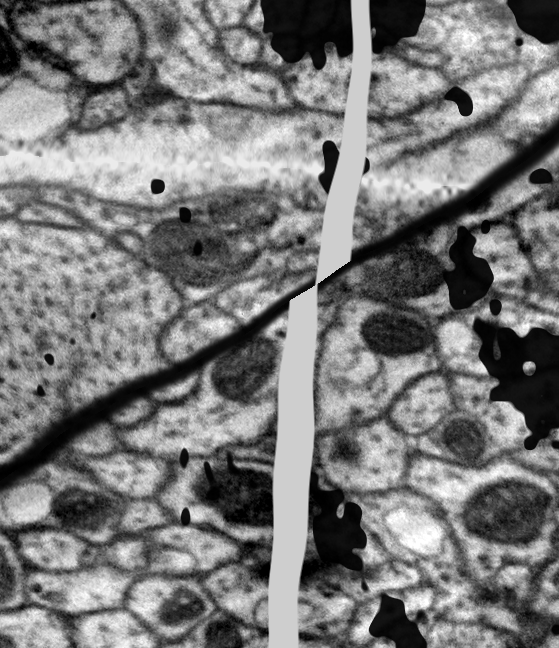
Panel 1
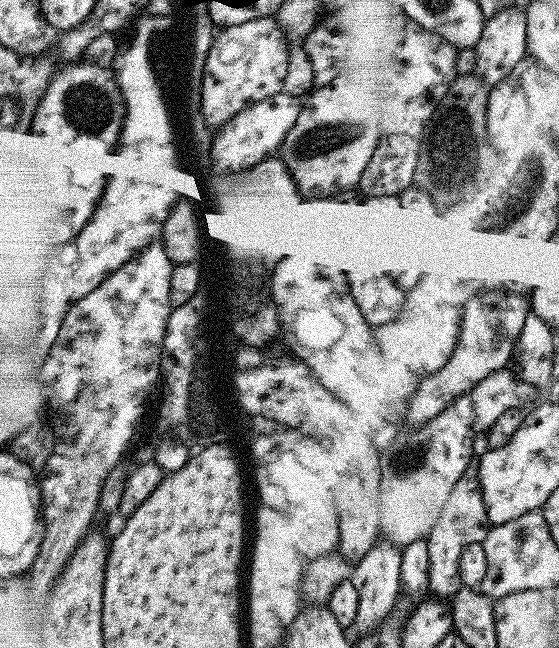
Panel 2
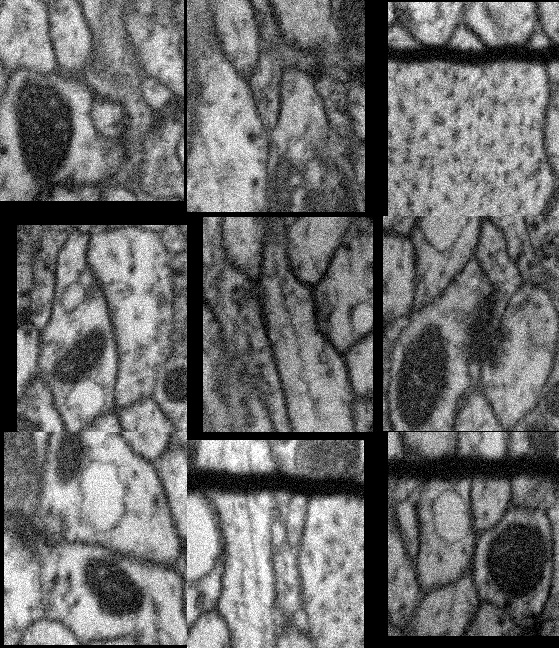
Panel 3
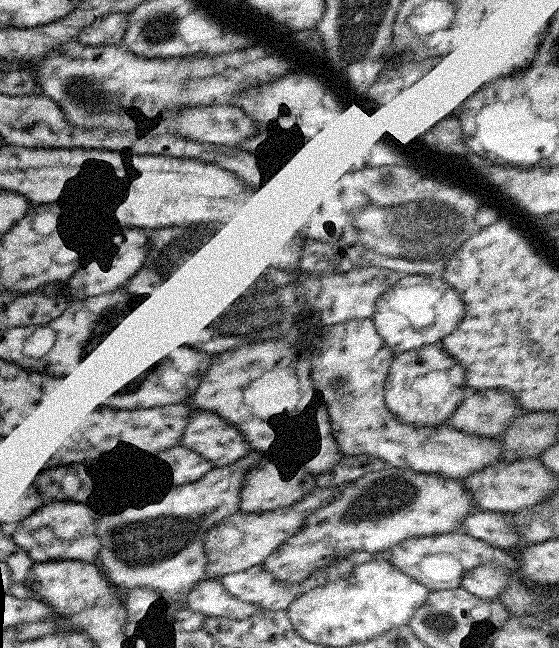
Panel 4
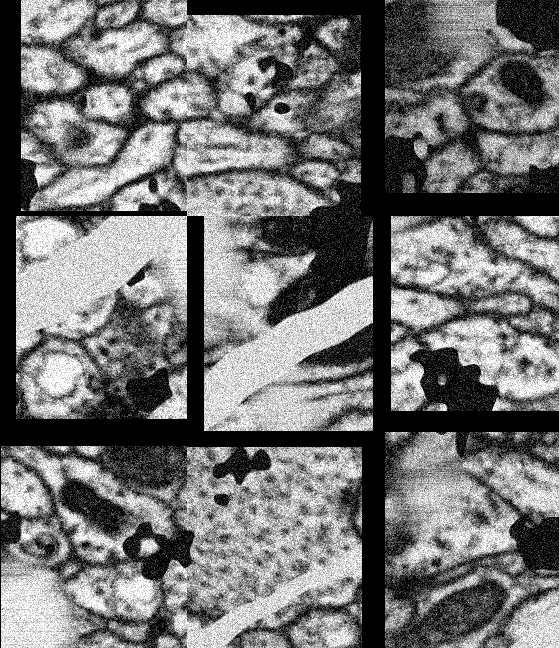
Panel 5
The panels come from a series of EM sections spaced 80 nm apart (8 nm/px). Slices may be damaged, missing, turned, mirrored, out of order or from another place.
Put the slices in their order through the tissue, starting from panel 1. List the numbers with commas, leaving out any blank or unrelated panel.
1, 3, 4, 2, 5

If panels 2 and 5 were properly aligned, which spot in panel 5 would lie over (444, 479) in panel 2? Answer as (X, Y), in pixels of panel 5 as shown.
(465, 283)

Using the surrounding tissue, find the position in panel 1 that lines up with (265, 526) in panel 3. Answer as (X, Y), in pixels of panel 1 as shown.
(48, 180)

